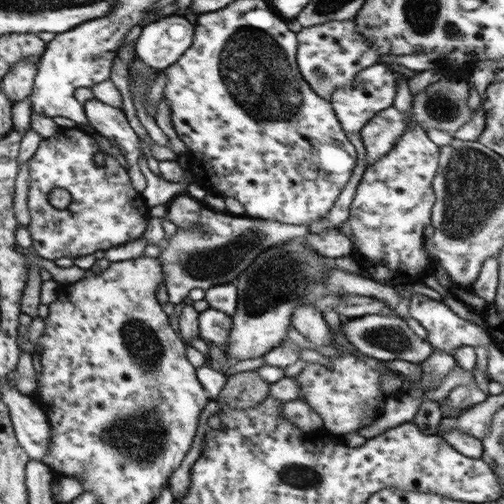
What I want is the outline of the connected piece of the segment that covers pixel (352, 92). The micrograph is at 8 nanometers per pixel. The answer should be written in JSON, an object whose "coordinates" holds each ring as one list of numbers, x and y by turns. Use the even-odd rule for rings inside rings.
{"coordinates":[[376,63,363,68,345,87,337,88,331,96,331,105,335,110,346,135,359,135,362,128,377,113,393,106,397,84,403,78,402,73,395,73,386,64]]}

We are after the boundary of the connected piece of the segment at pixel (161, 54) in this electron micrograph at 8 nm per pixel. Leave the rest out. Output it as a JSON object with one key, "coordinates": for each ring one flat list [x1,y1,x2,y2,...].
{"coordinates":[[184,15,156,18,142,26,135,42,135,56,154,70,163,71,190,48,195,26]]}

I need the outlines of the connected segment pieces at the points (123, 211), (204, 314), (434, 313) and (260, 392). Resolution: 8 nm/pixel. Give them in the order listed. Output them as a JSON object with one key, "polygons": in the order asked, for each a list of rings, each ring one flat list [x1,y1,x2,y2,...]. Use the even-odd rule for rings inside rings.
{"polygons":[[[79,127,59,128,54,136,42,139,27,162,29,193,27,198,32,248,38,256,53,261,57,258,78,258,97,250,126,244,141,237,146,230,150,206,140,192,132,188,127,169,109,153,103,152,104,165,96,165,94,154,102,152,100,145],[54,188,64,188,72,194,66,210,52,208,48,194]],[[208,307,199,313,199,335,220,350,226,350,228,346,232,325,233,318,221,310]],[[414,292,409,302,409,316,418,320,426,329,428,342,434,349,450,354,450,356,453,356,457,348,478,348,478,346,488,345,492,340,485,327,480,328,475,323,465,321,449,309,443,301,432,300,429,296]],[[256,370,230,377,216,399,230,409,246,409,260,405,269,396,270,383,264,382]]]}

